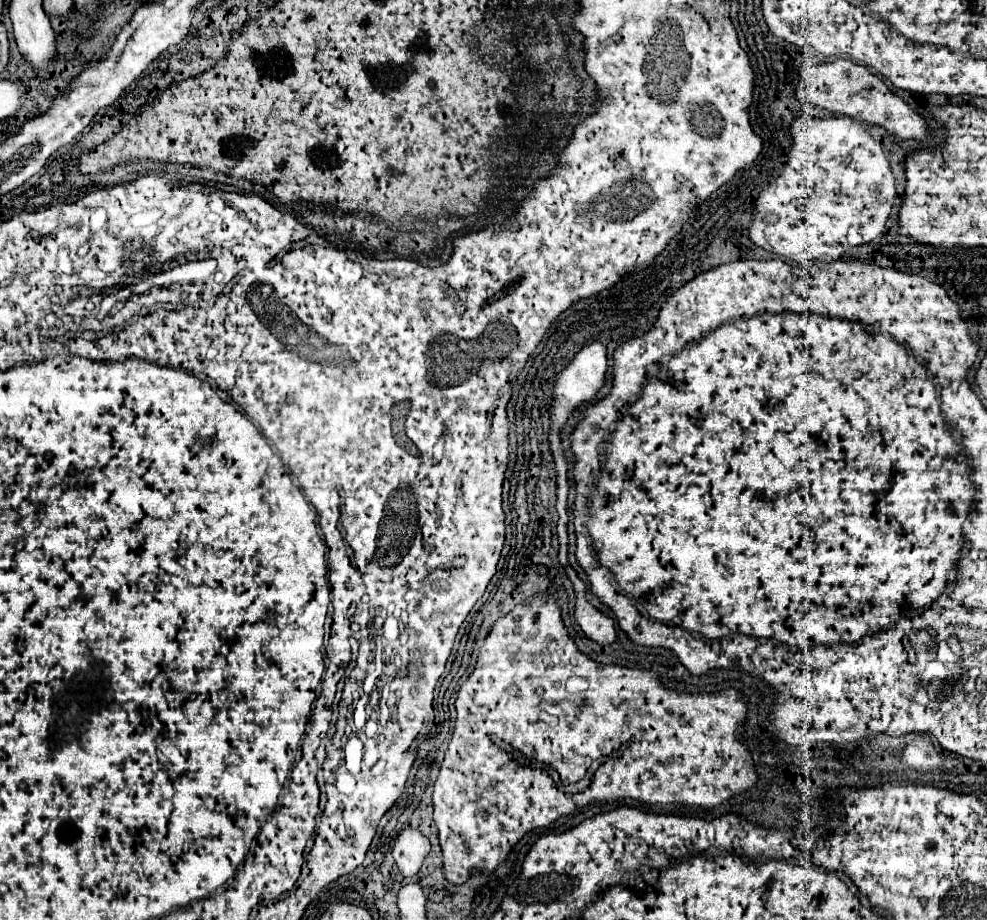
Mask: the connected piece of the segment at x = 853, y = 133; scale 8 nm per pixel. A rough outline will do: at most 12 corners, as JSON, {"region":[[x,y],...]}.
{"region":[[845,115],[791,123],[749,239],[837,261],[885,229],[895,177]]}

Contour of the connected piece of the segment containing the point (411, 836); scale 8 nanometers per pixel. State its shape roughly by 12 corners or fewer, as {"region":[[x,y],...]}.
{"region":[[405,829],[393,843],[403,877],[419,873],[431,845],[423,833]]}

